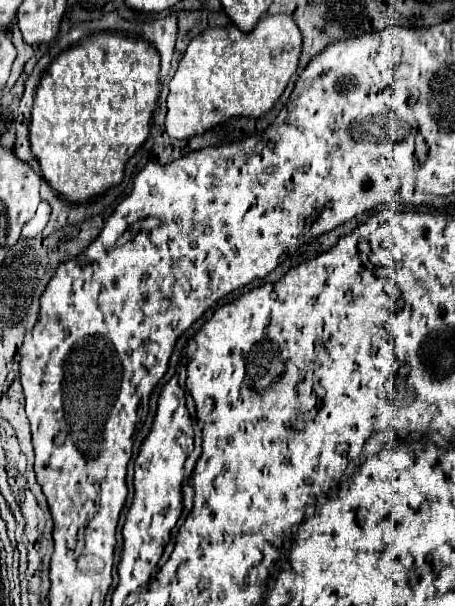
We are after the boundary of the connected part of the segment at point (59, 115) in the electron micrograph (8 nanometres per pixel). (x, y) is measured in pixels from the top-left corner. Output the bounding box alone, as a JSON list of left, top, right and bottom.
[29,32,159,202]

